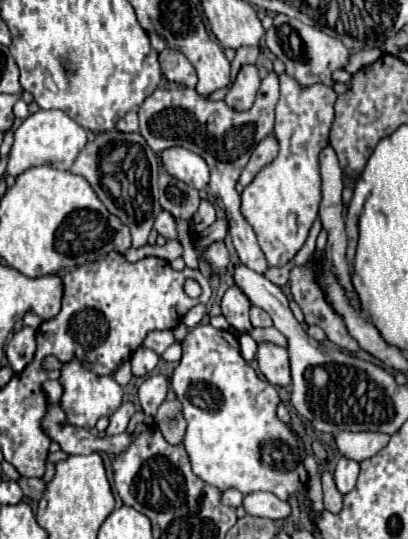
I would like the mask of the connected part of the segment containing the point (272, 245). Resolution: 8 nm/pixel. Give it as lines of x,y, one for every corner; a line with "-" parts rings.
291,75
279,77
281,97
275,109
275,137
281,145
279,157
263,167
241,193
241,213
253,227
269,267
283,267
301,249
317,219
321,201
319,151
329,141
333,105
337,93
325,85
303,89

